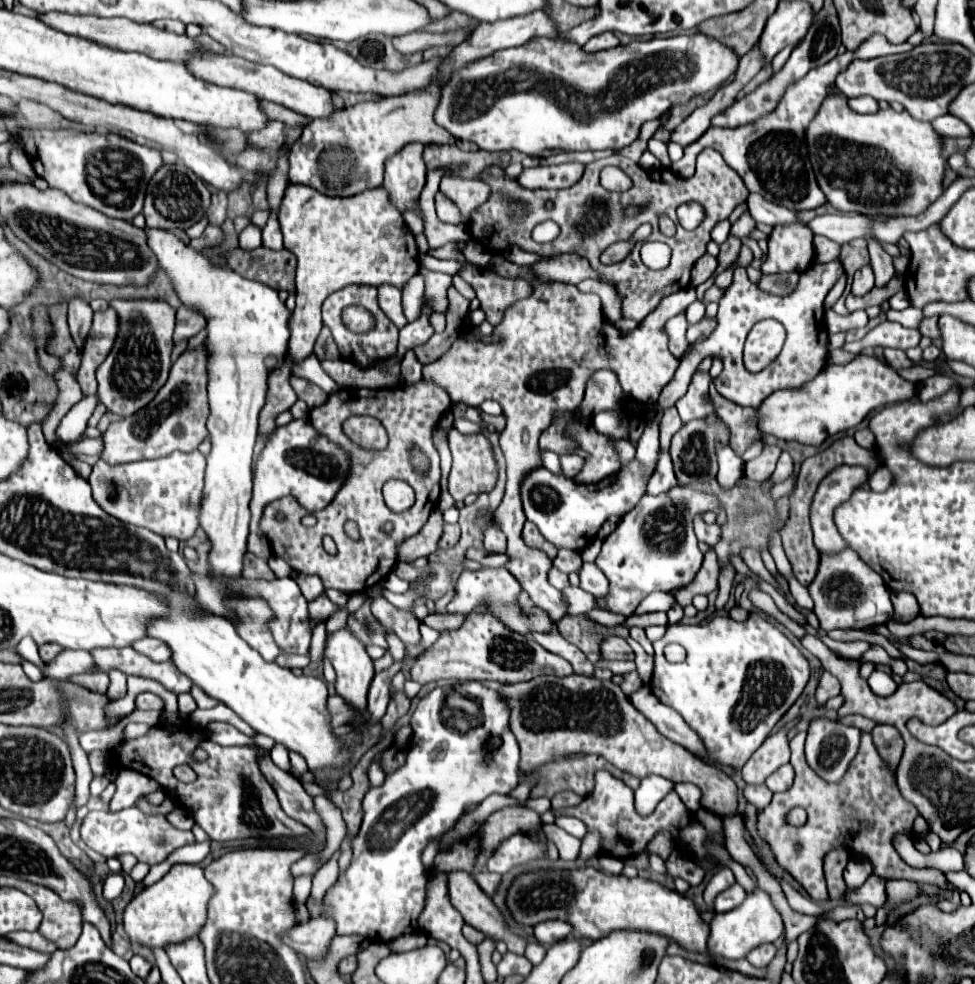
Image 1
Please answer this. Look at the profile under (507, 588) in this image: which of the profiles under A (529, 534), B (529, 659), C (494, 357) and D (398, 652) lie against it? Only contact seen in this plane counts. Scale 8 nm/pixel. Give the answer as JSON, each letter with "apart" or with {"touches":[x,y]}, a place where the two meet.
{"A":"apart","B":{"touches":[507,624]},"C":{"touches":[513,575]},"D":"apart"}

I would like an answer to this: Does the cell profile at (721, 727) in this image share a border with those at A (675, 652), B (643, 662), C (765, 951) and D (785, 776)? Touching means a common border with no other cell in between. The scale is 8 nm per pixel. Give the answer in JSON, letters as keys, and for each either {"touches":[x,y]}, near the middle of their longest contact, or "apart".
{"A":{"touches":[675,644]},"B":{"touches":[653,668]},"C":"apart","D":"apart"}

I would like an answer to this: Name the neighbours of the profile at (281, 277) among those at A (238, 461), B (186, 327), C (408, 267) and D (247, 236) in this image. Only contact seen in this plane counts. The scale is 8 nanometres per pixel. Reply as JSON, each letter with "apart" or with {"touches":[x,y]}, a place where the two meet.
{"A":{"touches":[251,279]},"B":"apart","C":{"touches":[295,266]},"D":{"touches":[248,250]}}

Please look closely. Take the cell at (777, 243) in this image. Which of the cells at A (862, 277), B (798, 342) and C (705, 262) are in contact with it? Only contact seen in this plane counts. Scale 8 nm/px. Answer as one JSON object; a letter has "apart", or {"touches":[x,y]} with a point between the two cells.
{"A":"apart","B":{"touches":[807,268]},"C":"apart"}

